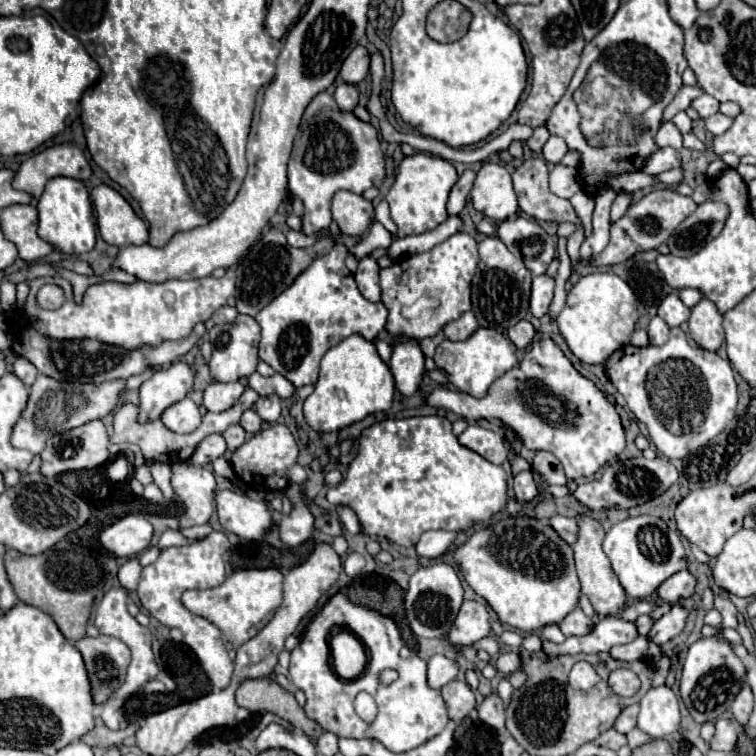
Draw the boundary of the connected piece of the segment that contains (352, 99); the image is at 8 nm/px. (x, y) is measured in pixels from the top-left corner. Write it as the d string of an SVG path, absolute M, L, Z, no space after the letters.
M340 83L334 91L334 99L340 105L340 109L344 111L352 111L358 103L358 89L350 83Z

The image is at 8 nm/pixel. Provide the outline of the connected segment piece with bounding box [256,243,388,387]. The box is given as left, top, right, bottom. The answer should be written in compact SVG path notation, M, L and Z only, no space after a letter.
M338 243L334 249L322 257L314 257L312 263L294 279L294 283L284 289L278 297L274 297L258 315L256 321L262 327L262 339L260 339L260 359L266 361L276 373L284 375L294 387L302 385L314 385L318 379L318 369L320 369L320 359L324 353L338 345L342 339L346 339L352 333L362 333L370 341L376 339L376 335L386 327L388 319L388 309L384 303L372 303L364 299L364 295L358 291L354 275L348 271L344 265L344 259L348 255L348 247Z

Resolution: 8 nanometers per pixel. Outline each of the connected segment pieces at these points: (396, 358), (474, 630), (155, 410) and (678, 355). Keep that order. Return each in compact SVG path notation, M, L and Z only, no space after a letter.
M416 339L398 341L392 347L390 371L402 395L412 395L418 389L424 373L424 353Z
M464 601L460 613L450 629L448 641L450 645L466 645L470 647L474 641L490 635L490 615L484 601Z
M184 361L158 369L140 387L140 421L154 421L160 413L188 395L194 385L196 369Z
M680 327L672 329L664 345L626 345L614 351L604 367L610 381L624 395L628 409L648 429L652 443L668 459L684 459L734 419L738 391L730 361L718 353L690 345Z

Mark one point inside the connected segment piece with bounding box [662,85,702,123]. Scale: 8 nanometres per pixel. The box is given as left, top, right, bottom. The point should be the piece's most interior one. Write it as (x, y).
(686, 94)

